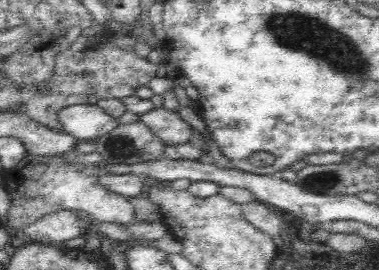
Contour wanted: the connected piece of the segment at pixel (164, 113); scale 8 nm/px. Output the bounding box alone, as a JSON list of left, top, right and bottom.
[139,108,193,145]

